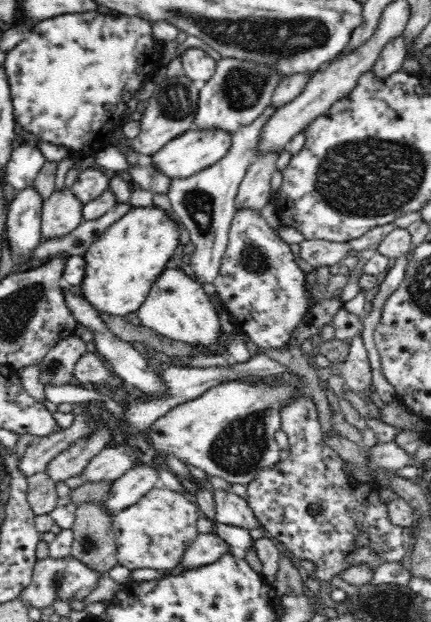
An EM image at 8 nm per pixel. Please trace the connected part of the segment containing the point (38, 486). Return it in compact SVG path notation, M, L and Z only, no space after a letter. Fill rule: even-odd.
M46 472L27 478L27 500L36 517L50 514L57 507L58 494L55 484Z

